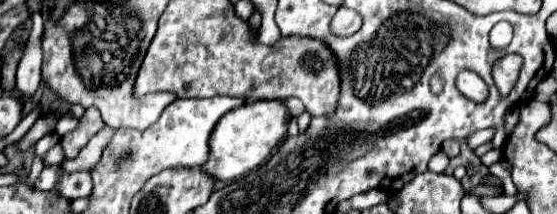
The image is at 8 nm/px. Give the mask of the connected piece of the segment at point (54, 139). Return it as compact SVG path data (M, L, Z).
M56 133L42 137L34 146L35 154L39 157L44 157L44 153L46 153L48 149L51 149L59 141L59 138L59 135Z

